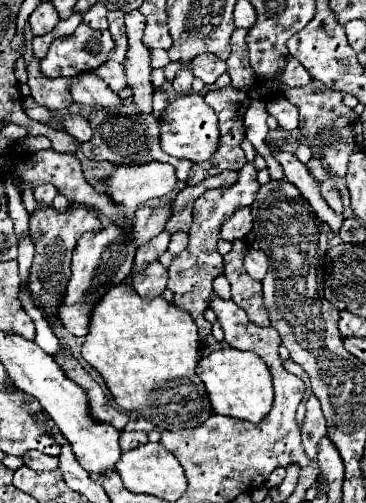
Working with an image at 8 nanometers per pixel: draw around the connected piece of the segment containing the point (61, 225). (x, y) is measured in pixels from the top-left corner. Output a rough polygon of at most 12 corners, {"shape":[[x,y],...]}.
{"shape":[[85,207],[31,213],[29,289],[55,317],[71,253],[101,221]]}

